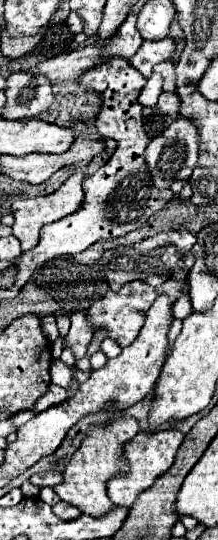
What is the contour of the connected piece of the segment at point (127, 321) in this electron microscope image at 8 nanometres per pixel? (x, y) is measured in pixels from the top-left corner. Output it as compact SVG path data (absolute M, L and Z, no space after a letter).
M135 280L135 282L123 284L121 290L117 290L117 292L107 290L107 294L103 298L95 300L95 304L87 310L87 320L93 326L93 330L103 328L109 338L117 340L119 346L129 346L137 338L137 334L139 334L139 330L141 330L141 326L145 322L145 314L147 314L149 306L155 302L155 298L159 294L167 294L171 298L171 302L175 302L179 298L179 294L181 294L181 282L167 280L161 286L149 286L149 284L141 282L141 280Z

